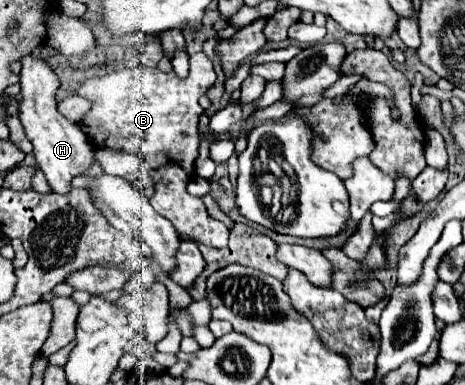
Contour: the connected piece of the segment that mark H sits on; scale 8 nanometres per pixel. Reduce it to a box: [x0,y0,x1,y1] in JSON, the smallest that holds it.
[18,57,96,195]

